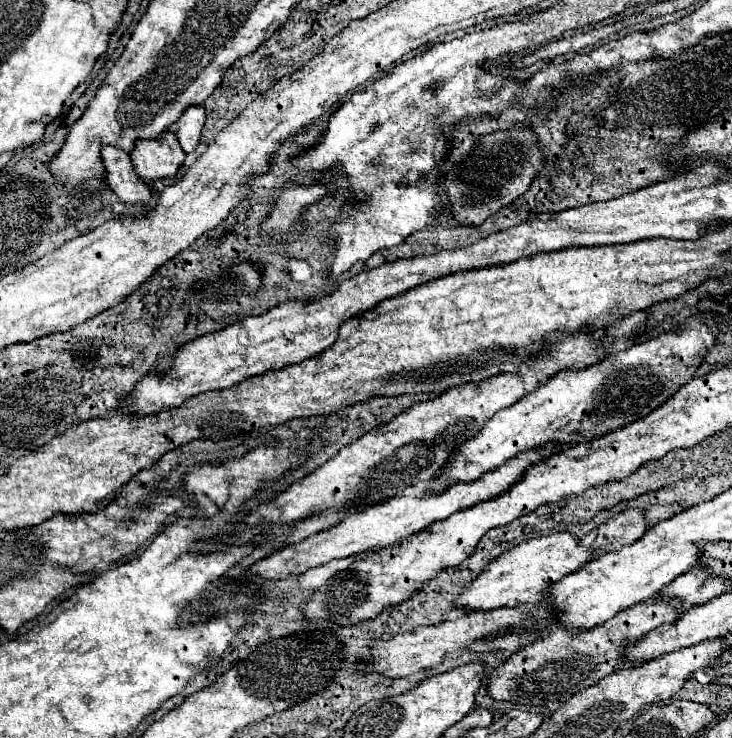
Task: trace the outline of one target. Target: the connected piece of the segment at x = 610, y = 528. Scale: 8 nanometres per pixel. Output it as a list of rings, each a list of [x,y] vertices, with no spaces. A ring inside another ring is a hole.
[[[629,508],[619,512],[615,518],[607,520],[599,526],[597,540],[591,544],[591,548],[597,552],[597,556],[619,550],[625,544],[635,542],[647,532],[647,518],[643,508]]]

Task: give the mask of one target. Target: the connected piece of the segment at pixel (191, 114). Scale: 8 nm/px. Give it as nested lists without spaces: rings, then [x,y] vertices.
[[[191,106],[189,110],[183,112],[183,116],[175,124],[169,126],[169,130],[175,132],[181,148],[189,154],[199,144],[203,124],[205,124],[205,108],[203,106]]]

